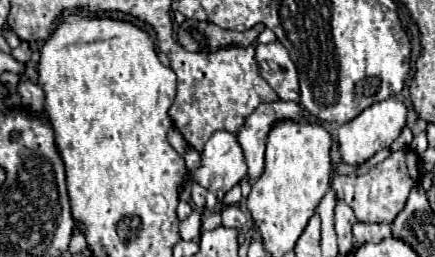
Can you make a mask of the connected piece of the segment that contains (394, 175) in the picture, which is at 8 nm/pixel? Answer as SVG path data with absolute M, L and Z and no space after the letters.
M395 151L383 163L379 163L375 169L371 169L367 175L333 177L331 183L333 183L337 197L345 199L345 203L353 209L357 221L391 223L397 217L397 213L405 207L409 191L415 187L415 183L419 179L419 159L415 159L415 165L413 165L413 163L407 163L407 157L409 157L409 151Z

